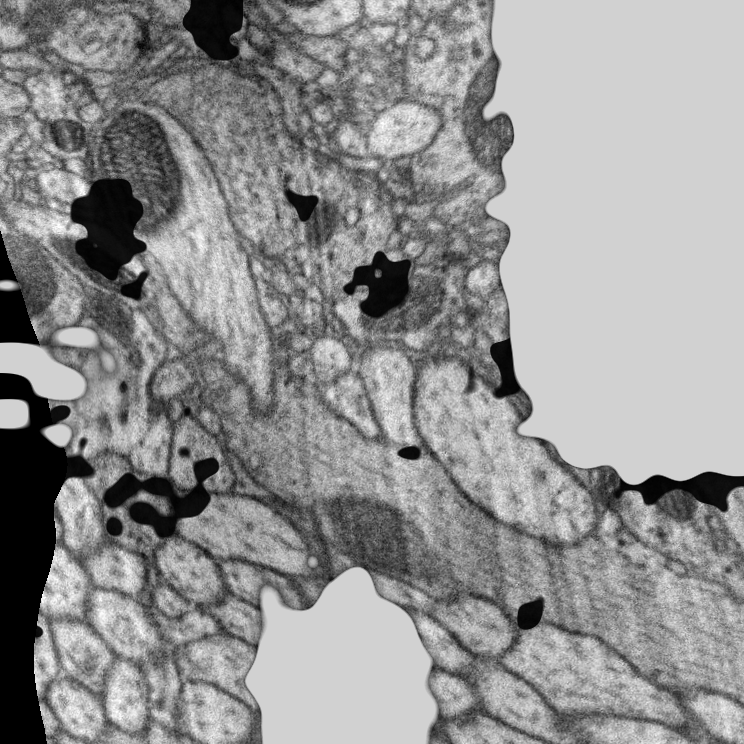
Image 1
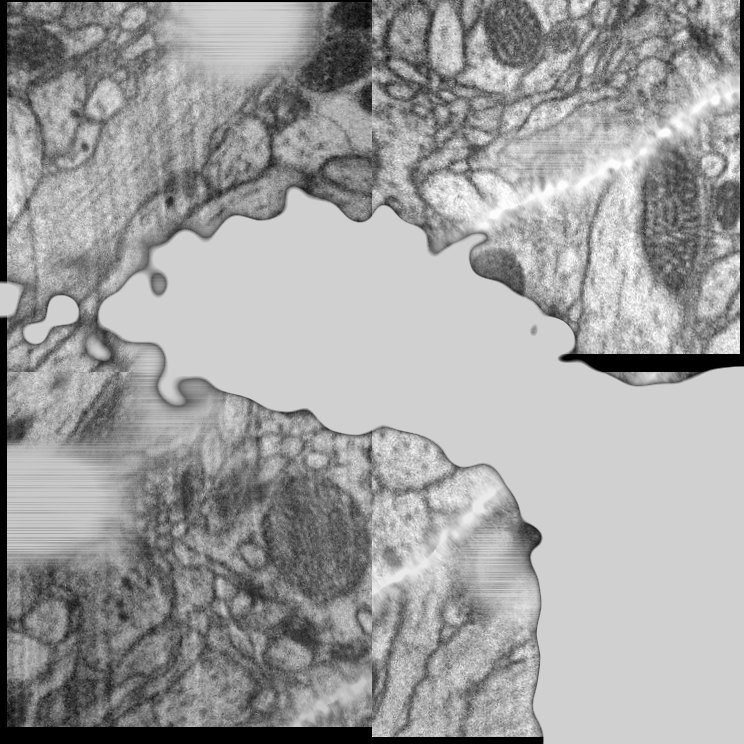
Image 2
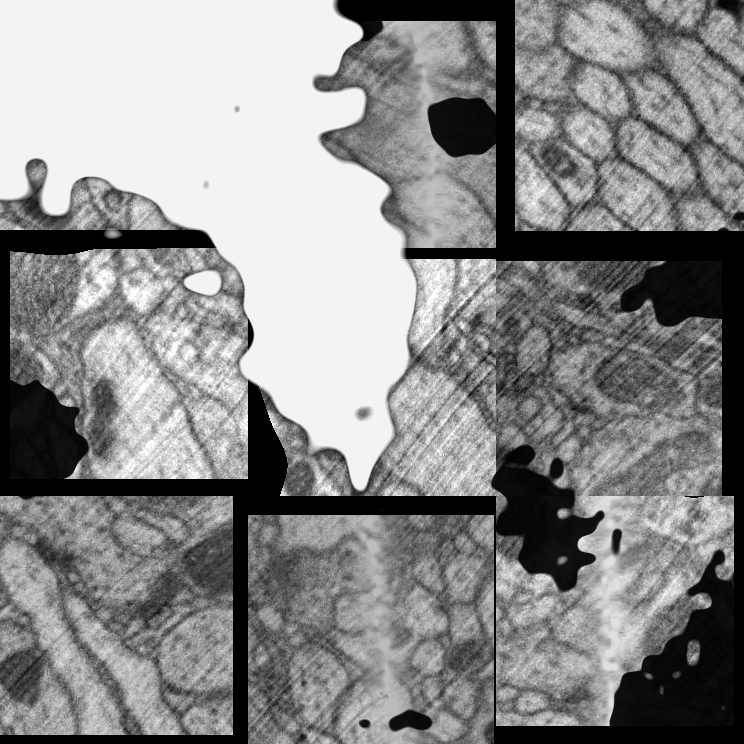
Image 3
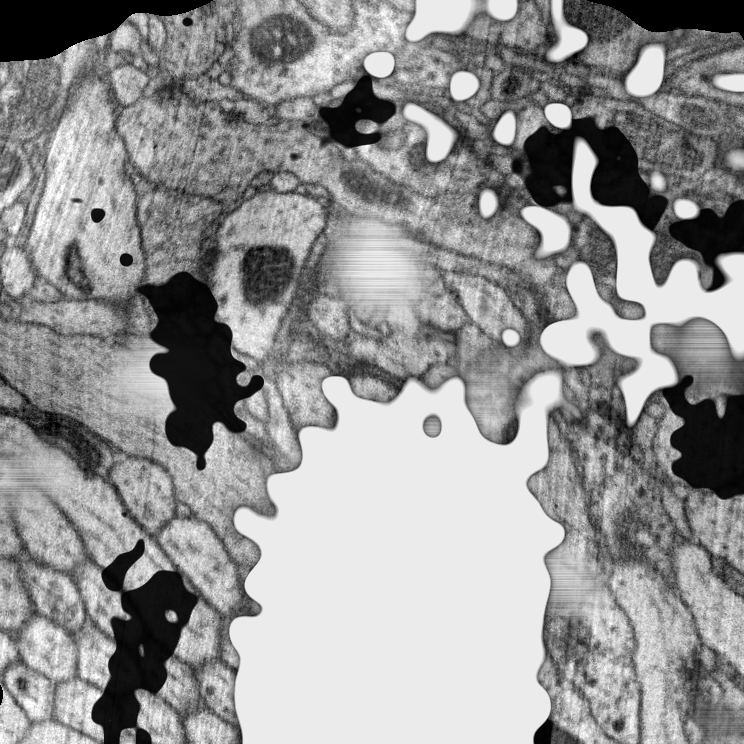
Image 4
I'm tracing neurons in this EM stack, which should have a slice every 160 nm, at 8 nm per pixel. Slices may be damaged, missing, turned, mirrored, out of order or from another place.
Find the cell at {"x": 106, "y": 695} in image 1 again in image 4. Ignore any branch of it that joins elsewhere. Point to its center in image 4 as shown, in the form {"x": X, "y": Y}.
{"x": 0, "y": 722}

